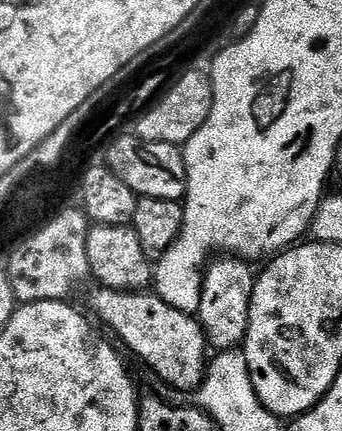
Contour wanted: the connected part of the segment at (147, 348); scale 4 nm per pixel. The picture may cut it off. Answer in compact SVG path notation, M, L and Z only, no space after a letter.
M109 290L101 293L102 301L98 304L98 312L102 320L127 344L134 348L134 352L167 384L178 392L190 392L201 388L202 381L208 367L208 345L206 331L201 324L189 312L181 312L176 306L164 302L150 290L127 290L124 292L112 292Z

